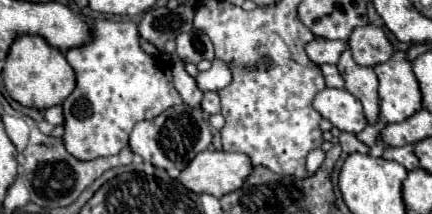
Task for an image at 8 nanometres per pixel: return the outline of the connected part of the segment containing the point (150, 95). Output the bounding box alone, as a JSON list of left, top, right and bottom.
[63,20,181,162]

